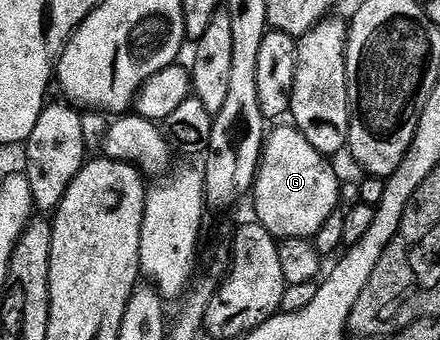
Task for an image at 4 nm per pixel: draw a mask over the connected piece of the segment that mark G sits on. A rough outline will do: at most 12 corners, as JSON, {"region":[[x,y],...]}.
{"region":[[295,125],[268,132],[251,200],[273,238],[313,239],[341,183]]}

